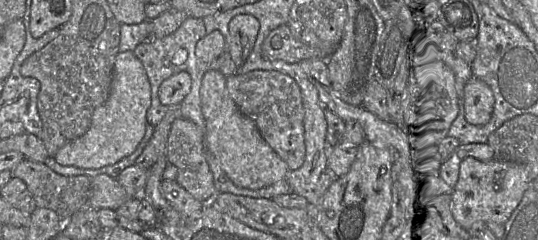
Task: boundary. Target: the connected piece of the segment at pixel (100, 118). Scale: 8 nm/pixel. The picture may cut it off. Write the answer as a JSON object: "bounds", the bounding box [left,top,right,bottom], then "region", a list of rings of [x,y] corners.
{"bounds":[56,51,151,169],"region":[[[133,51],[119,52],[114,63],[108,99],[93,112],[86,133],[58,150],[56,162],[63,166],[99,169],[122,160],[135,151],[144,137],[150,105],[151,85],[142,62]]]}

